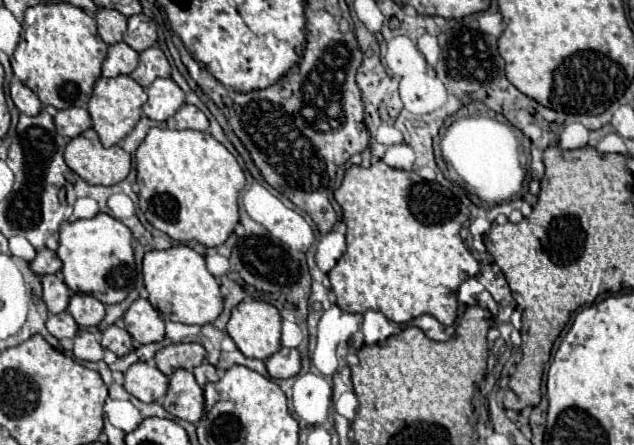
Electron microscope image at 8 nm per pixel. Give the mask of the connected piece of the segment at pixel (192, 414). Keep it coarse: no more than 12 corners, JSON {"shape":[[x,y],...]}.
{"shape":[[187,369],[169,379],[163,403],[173,417],[197,423],[203,389]]}

